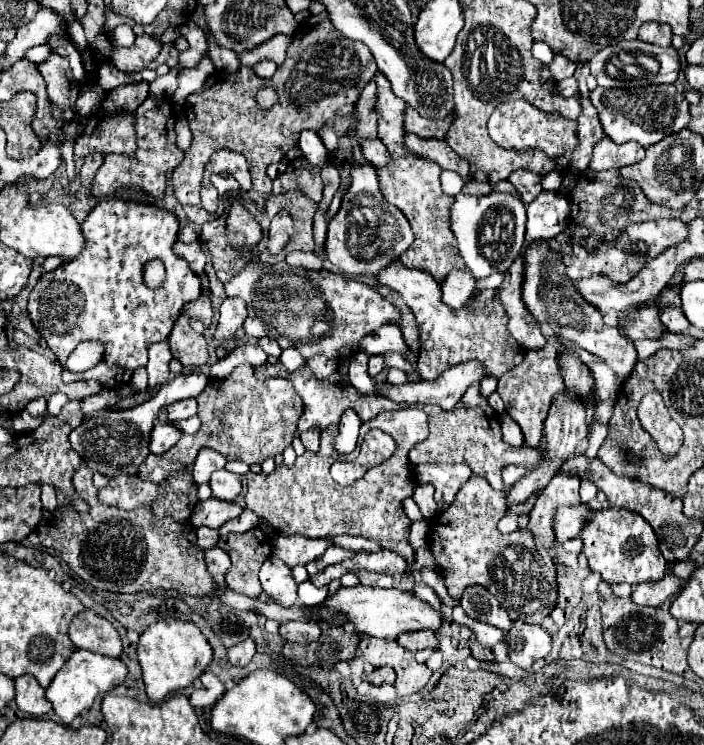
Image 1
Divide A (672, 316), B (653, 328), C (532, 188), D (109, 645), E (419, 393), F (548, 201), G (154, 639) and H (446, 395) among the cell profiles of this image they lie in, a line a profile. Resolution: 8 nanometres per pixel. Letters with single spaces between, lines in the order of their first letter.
A
B
C
D
E H
F
G

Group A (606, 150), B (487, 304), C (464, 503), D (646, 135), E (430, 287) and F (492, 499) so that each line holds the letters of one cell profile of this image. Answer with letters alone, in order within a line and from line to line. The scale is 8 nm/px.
A
B E
C F
D

